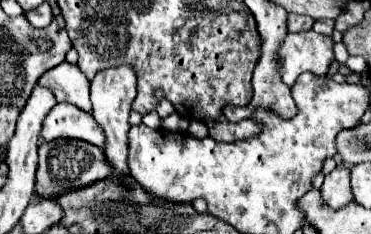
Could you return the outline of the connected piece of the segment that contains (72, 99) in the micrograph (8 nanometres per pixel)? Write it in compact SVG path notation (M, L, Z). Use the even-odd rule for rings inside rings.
M58 64L44 72L40 84L50 88L58 102L68 102L84 112L92 112L90 104L90 80L80 72L76 64Z

